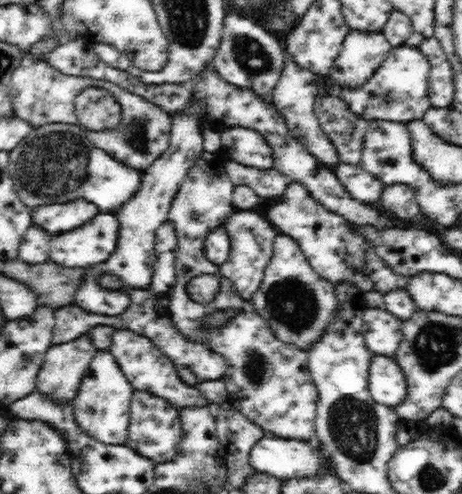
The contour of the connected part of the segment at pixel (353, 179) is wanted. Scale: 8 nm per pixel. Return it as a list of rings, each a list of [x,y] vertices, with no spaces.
[[[338,163],[330,169],[354,200],[370,205],[378,203],[386,184],[372,173],[366,172],[360,164]]]

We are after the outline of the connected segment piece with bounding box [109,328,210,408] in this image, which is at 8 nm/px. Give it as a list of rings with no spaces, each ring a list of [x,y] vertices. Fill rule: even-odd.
[[[114,328],[109,353],[121,372],[138,391],[146,391],[161,399],[167,400],[176,407],[204,407],[210,406],[198,388],[186,384],[178,374],[175,365],[169,356],[166,356],[156,345],[151,343],[147,336],[140,336],[126,328]]]

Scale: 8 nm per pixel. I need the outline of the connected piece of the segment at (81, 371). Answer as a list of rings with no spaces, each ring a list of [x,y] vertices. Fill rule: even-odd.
[[[86,333],[84,336],[78,336],[76,340],[66,341],[64,344],[53,344],[48,349],[43,360],[43,366],[40,367],[36,377],[36,390],[58,402],[68,402],[68,400],[72,402],[78,394],[82,379],[96,352],[97,350],[94,350],[94,346],[88,340]]]

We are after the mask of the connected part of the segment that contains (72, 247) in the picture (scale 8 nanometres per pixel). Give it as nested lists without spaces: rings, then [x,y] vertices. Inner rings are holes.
[[[113,212],[98,214],[92,218],[92,222],[86,222],[84,226],[72,230],[72,232],[59,233],[52,236],[52,248],[50,248],[50,261],[68,268],[89,268],[90,266],[106,262],[116,250],[119,242],[120,223]]]

